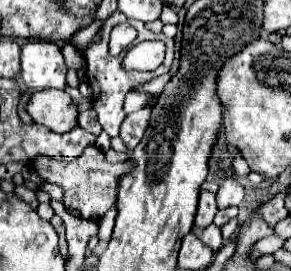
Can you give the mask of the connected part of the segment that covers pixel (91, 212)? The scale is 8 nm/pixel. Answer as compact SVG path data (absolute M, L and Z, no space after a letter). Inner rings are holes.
M89 146L83 156L79 160L73 162L57 162L57 160L49 160L49 158L39 158L33 162L35 172L45 178L47 182L55 182L59 186L63 186L65 190L65 206L67 208L75 208L81 212L81 216L85 220L93 220L93 222L101 222L103 214L115 204L117 200L117 188L119 188L119 180L131 172L133 168L133 158L129 158L123 164L109 164L105 160L105 154L95 148Z

